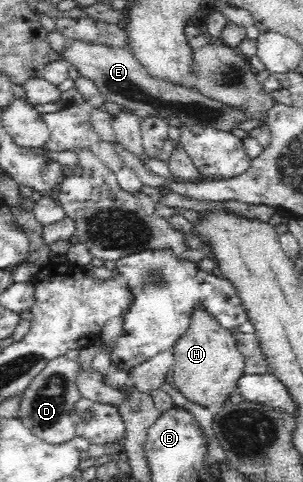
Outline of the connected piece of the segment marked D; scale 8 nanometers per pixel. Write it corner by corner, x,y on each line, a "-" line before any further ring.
66,356
57,357
47,363
38,379
27,387
21,397
17,418
38,438
51,446
63,446
76,436
74,434
76,423
72,413
75,411
77,401
81,399
81,394
75,386
75,375
79,369
81,366
77,361
67,359

